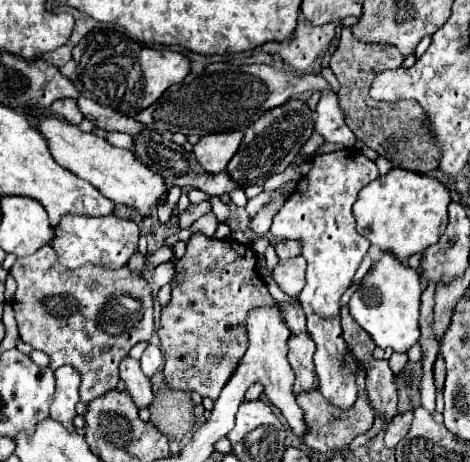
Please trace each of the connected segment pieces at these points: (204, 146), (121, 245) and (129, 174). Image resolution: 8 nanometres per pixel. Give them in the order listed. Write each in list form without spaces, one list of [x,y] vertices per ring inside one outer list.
[[[222,132],[222,134],[208,134],[202,136],[198,144],[194,144],[194,154],[200,166],[210,174],[218,174],[226,170],[228,162],[236,154],[244,132]]]
[[[64,214],[60,226],[54,228],[54,240],[50,246],[58,254],[58,262],[66,268],[76,268],[82,264],[108,264],[108,266],[124,266],[130,260],[138,246],[140,228],[136,222],[120,218],[116,214],[110,216],[80,216],[80,214]]]
[[[40,112],[32,116],[36,118],[36,130],[48,142],[52,158],[66,170],[90,182],[108,200],[126,204],[138,214],[146,216],[160,200],[160,194],[164,194],[164,180],[158,174],[152,174],[152,170],[148,170],[148,166],[144,166],[140,160],[136,160],[136,156],[130,150],[116,148],[96,134],[84,134],[82,130],[78,130],[78,126],[66,120],[44,116]]]

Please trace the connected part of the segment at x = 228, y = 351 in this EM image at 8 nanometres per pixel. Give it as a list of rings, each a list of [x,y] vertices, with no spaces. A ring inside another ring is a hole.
[[[194,234],[186,246],[186,254],[176,262],[176,274],[184,274],[184,282],[172,288],[170,302],[162,308],[158,326],[166,360],[164,376],[174,390],[198,392],[202,398],[216,400],[248,348],[248,312],[256,306],[276,304],[256,270],[256,252],[252,250],[250,256],[250,250],[250,246],[234,238],[214,240]],[[210,250],[218,250],[218,264]]]

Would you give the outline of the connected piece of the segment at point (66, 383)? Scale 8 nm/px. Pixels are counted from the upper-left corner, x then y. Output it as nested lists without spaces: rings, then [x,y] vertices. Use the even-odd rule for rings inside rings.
[[[60,366],[58,370],[54,370],[54,378],[56,378],[56,394],[50,408],[50,416],[54,420],[60,420],[64,428],[74,430],[72,420],[76,416],[80,374],[72,366]]]

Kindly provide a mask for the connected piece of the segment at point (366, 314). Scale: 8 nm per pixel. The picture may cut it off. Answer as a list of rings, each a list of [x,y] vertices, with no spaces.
[[[390,252],[382,256],[382,262],[374,264],[374,270],[362,280],[362,286],[350,298],[352,318],[372,336],[376,346],[392,348],[394,352],[408,352],[420,338],[420,294],[422,284],[414,268],[400,264]]]

